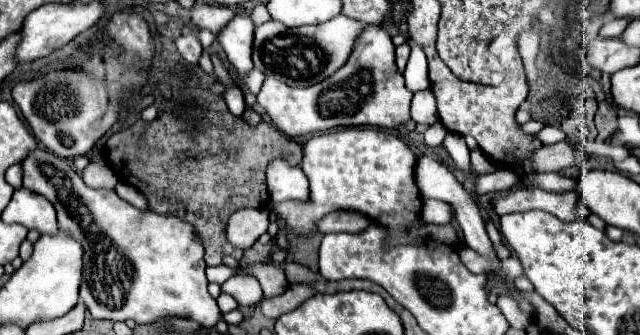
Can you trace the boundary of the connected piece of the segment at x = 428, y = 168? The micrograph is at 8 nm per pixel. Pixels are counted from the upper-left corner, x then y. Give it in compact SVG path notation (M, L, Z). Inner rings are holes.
M423 154L419 156L417 160L417 166L415 166L415 182L417 182L417 188L421 192L423 198L435 198L435 200L443 200L447 204L453 206L453 212L455 212L455 220L459 222L461 230L463 230L463 236L465 236L465 244L469 248L473 248L475 252L483 254L483 256L489 256L489 258L495 258L493 254L493 244L485 232L485 222L481 218L481 212L479 212L479 206L475 202L475 198L463 188L461 182L457 182L457 178L449 172L447 166L443 166L439 160Z

